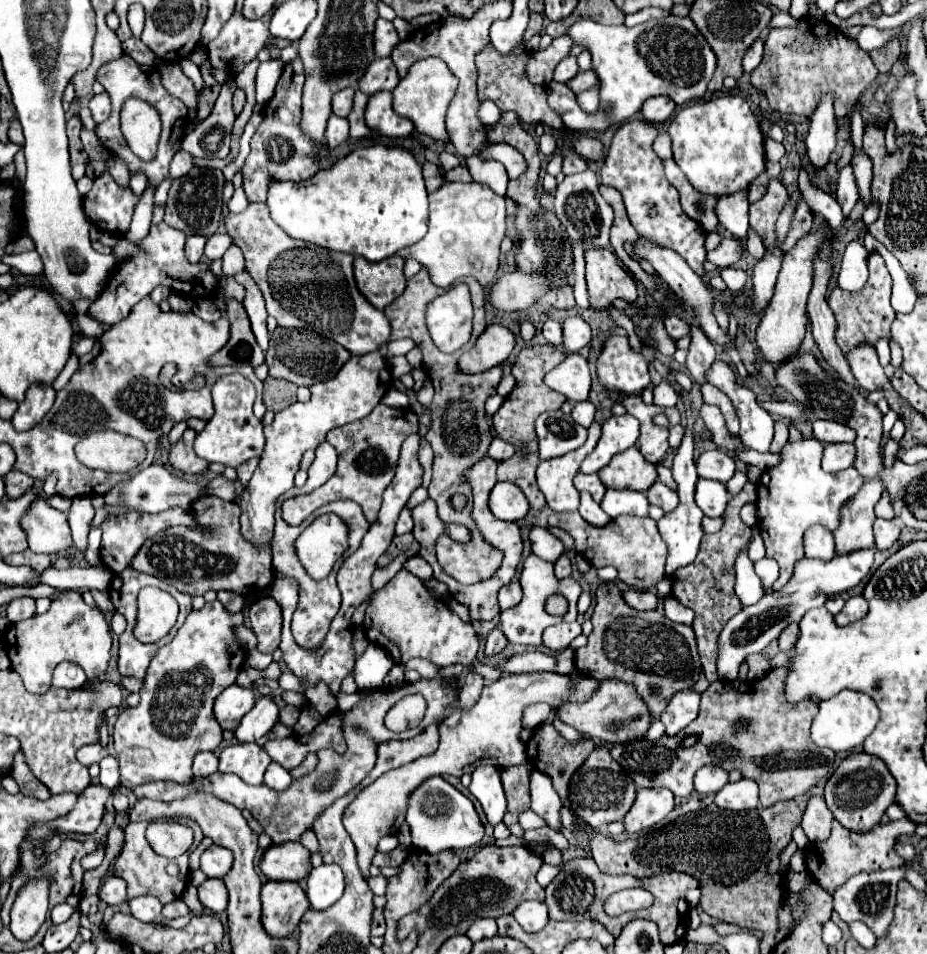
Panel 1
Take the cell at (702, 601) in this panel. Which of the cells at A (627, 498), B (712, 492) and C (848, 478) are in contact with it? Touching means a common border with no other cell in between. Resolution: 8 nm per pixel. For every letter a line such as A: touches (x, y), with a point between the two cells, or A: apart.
A: apart
B: touches (725, 505)
C: touches (756, 494)

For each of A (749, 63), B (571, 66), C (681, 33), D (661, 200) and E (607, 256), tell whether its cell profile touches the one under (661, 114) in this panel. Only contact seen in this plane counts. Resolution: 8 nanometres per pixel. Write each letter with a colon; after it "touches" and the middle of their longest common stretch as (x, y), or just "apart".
A: apart
B: apart
C: touches (656, 96)
D: touches (647, 121)
E: apart

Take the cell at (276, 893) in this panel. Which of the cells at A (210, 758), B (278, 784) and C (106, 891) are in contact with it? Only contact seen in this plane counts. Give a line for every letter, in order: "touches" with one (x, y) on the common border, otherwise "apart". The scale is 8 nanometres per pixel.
A: apart
B: apart
C: apart

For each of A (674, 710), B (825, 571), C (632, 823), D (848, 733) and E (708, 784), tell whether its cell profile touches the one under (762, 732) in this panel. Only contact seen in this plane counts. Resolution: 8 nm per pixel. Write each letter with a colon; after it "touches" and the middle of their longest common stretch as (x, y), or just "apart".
A: touches (689, 723)
B: touches (723, 680)
C: touches (658, 787)
D: touches (810, 733)
E: touches (704, 766)

